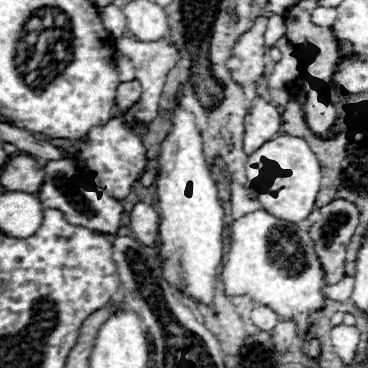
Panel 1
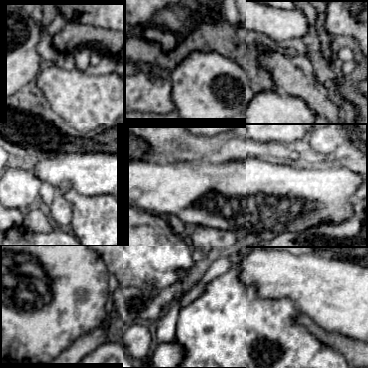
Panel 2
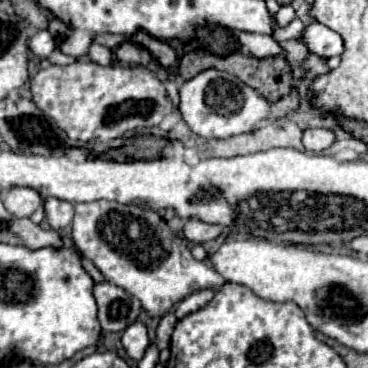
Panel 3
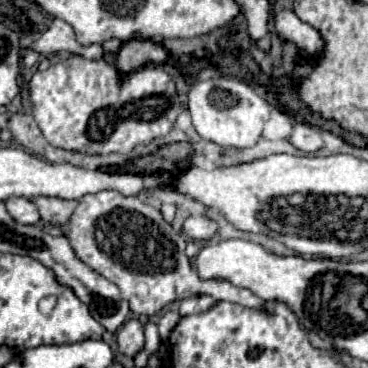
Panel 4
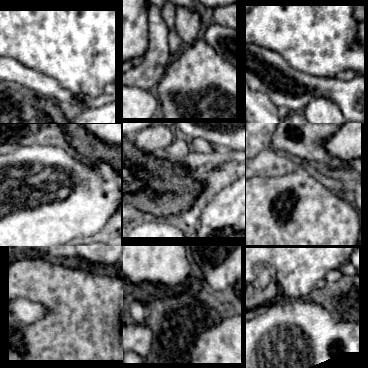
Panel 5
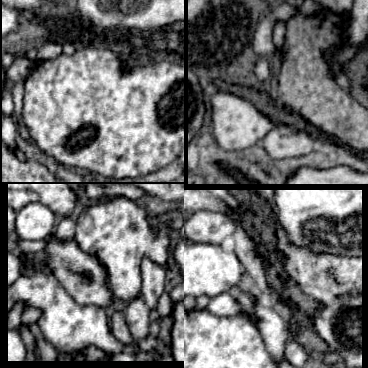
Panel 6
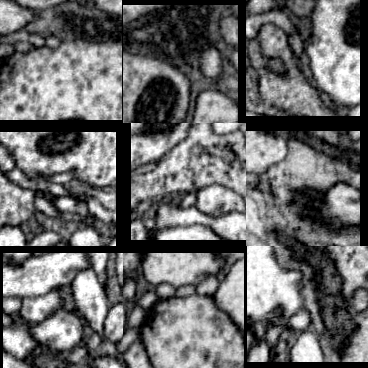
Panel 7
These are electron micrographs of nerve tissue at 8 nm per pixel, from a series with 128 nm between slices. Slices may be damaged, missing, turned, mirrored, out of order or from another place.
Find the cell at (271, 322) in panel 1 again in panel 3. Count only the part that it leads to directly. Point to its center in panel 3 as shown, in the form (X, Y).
(317, 140)

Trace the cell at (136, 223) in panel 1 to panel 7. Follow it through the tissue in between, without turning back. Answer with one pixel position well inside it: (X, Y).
(215, 201)

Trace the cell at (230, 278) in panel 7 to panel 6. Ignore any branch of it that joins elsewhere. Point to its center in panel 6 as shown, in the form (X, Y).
(224, 305)

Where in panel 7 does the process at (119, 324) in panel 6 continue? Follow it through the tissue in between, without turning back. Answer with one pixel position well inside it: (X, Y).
(91, 299)

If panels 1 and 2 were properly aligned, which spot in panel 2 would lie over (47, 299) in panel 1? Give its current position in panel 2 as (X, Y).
(262, 347)

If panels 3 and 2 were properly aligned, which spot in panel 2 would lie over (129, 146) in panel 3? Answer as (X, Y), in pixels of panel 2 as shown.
(135, 151)

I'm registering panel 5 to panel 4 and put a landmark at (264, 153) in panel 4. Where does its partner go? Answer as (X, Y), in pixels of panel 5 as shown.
(112, 236)

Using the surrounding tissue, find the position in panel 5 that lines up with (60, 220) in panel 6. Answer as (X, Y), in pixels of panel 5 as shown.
(294, 113)

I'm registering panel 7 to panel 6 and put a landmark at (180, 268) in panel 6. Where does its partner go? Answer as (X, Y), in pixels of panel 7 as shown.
(159, 274)

